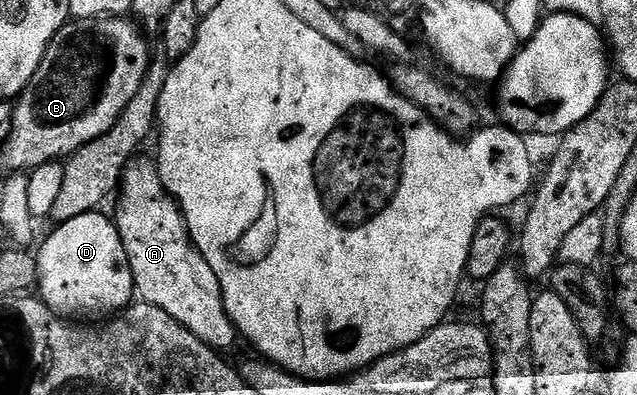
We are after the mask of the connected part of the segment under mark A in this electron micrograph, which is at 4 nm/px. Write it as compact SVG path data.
M141 156L131 160L122 174L116 215L118 233L132 266L134 291L141 303L164 310L211 348L230 348L236 329L226 313L220 282L186 229L186 217L167 192L157 163Z

